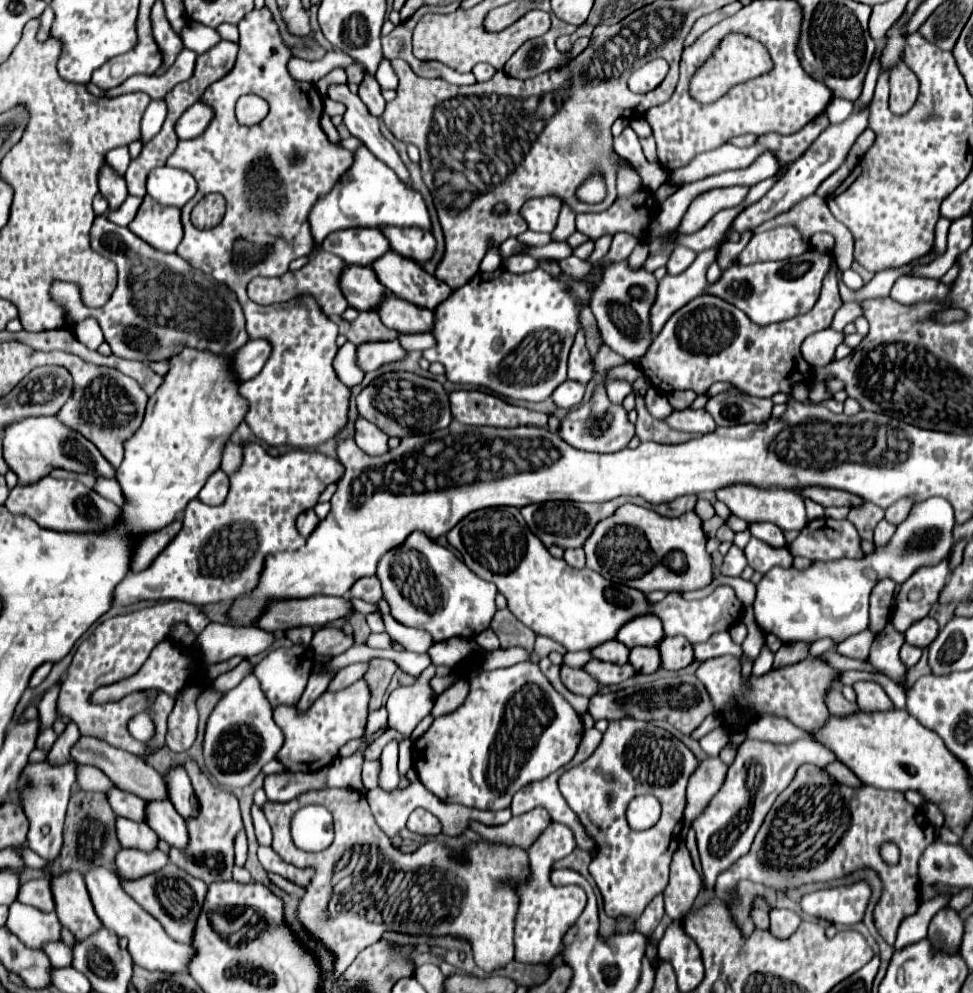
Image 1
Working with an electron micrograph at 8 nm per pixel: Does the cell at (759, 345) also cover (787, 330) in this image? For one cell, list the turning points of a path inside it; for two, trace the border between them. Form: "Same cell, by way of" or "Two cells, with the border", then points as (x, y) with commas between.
Same cell, by way of (771, 336)

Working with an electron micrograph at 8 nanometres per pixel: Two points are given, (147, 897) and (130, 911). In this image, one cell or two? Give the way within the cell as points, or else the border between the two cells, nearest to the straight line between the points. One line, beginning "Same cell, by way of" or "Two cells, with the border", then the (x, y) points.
Two cells, with the border (120, 877), (120, 883), (126, 890), (126, 893), (129, 893), (138, 905), (141, 905), (152, 917), (155, 917), (174, 941), (191, 944)

